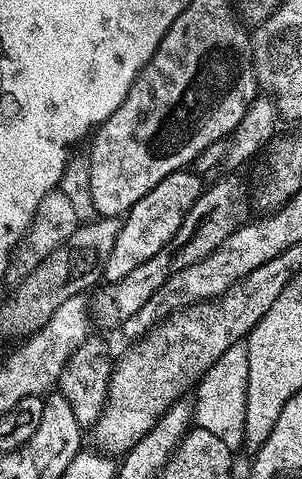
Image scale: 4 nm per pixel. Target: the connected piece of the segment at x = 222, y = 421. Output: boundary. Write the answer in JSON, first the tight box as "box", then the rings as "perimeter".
{"box":[193,340,248,452],"perimeter":[[[241,340],[225,350],[221,359],[203,376],[193,394],[194,425],[198,429],[213,432],[233,452],[241,450],[243,446],[248,378],[248,346],[245,340]]]}

